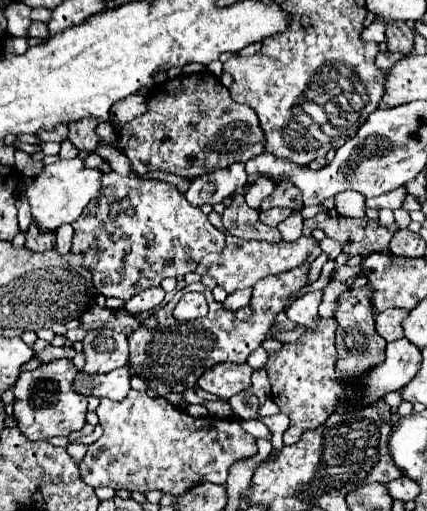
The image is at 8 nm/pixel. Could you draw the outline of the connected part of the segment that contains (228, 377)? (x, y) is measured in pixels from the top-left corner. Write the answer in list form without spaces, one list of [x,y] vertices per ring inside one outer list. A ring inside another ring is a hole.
[[[231,362],[217,364],[197,380],[197,386],[209,394],[229,400],[231,396],[251,386],[251,374],[253,374],[253,368],[247,362],[241,366],[233,366]]]

